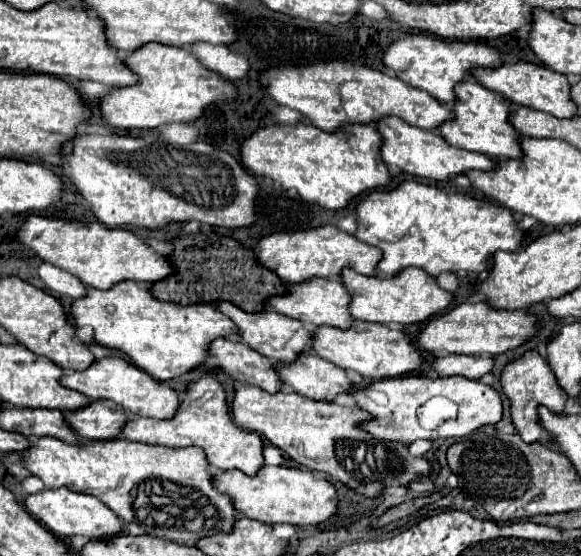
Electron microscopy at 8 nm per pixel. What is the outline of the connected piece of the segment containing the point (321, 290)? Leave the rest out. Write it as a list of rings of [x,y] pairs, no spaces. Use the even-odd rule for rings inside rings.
[[[313,277],[313,281],[301,283],[301,285],[289,285],[289,293],[285,297],[269,297],[269,309],[299,319],[305,325],[331,325],[331,327],[341,327],[347,329],[353,323],[353,317],[347,309],[349,305],[349,295],[345,293],[345,287],[339,279],[325,279],[325,277]]]

